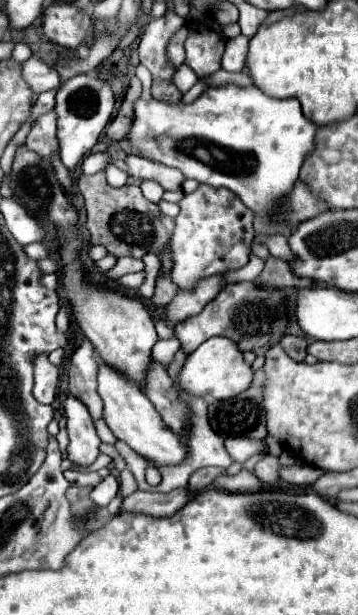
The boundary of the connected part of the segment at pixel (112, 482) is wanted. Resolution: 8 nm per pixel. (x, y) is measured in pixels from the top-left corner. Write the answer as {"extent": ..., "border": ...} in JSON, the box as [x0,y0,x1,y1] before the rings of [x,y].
{"extent":[91,475,119,507],"border":[[[107,475],[107,477],[93,489],[91,499],[93,499],[99,507],[107,507],[109,501],[117,495],[117,491],[119,491],[119,483],[117,483],[117,479],[115,479],[113,475]]]}

